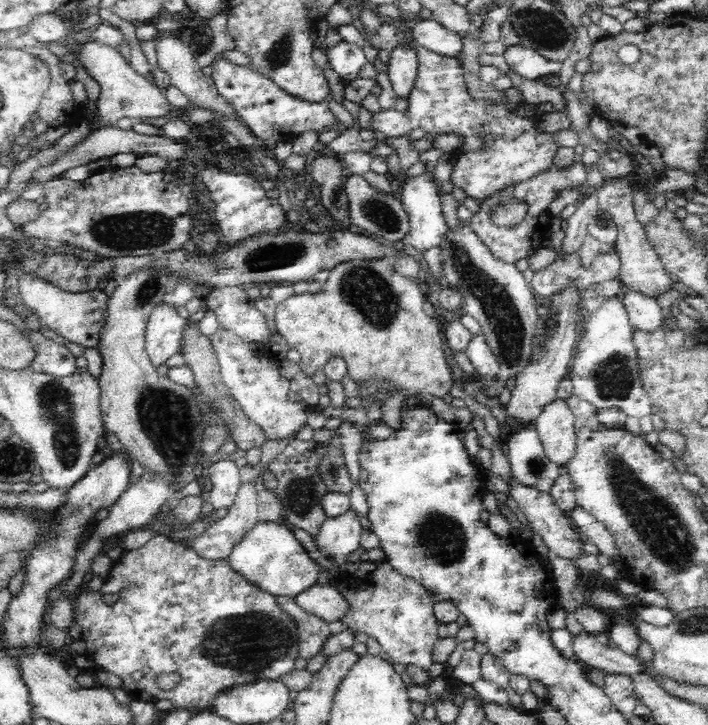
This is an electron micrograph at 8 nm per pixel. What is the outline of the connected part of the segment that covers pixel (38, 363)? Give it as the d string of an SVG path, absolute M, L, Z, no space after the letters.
M30 331L27 337L34 344L35 357L30 366L34 371L56 377L68 377L80 371L76 365L77 357L64 344L47 339L39 331Z

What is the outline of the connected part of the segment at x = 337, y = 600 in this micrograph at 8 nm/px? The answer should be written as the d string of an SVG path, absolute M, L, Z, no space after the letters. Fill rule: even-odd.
M316 583L294 599L306 612L331 623L341 621L344 616L350 614L350 599L332 584Z

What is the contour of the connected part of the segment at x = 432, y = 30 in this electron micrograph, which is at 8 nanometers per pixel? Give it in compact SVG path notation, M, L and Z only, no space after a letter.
M432 19L414 22L411 30L416 41L434 54L446 58L456 58L456 54L462 50L462 38L442 29L442 26Z

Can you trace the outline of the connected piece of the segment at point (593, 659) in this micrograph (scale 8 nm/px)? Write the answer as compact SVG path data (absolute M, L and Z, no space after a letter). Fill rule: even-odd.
M578 634L572 638L576 659L586 668L597 668L605 674L636 676L644 672L644 665L635 656L625 654L620 648L609 648L596 641L596 635Z

